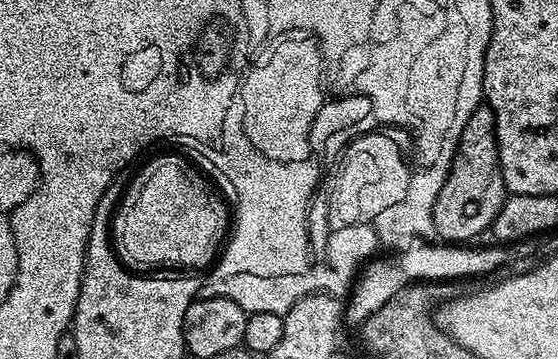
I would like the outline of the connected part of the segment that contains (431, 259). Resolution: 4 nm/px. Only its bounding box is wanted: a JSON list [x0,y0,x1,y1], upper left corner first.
[345,239,534,326]

